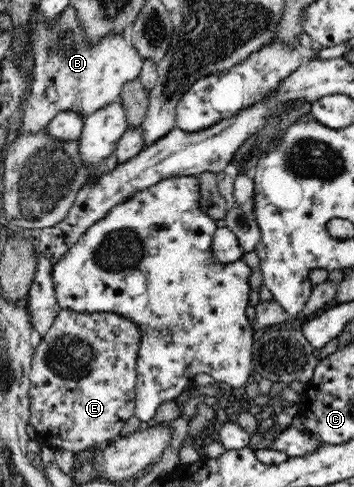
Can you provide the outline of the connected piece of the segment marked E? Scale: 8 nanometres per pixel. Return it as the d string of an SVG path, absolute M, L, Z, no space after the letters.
M61 309L32 356L28 410L39 443L54 450L79 453L117 438L123 425L135 415L137 361L143 339L140 325L127 317L105 311Z

